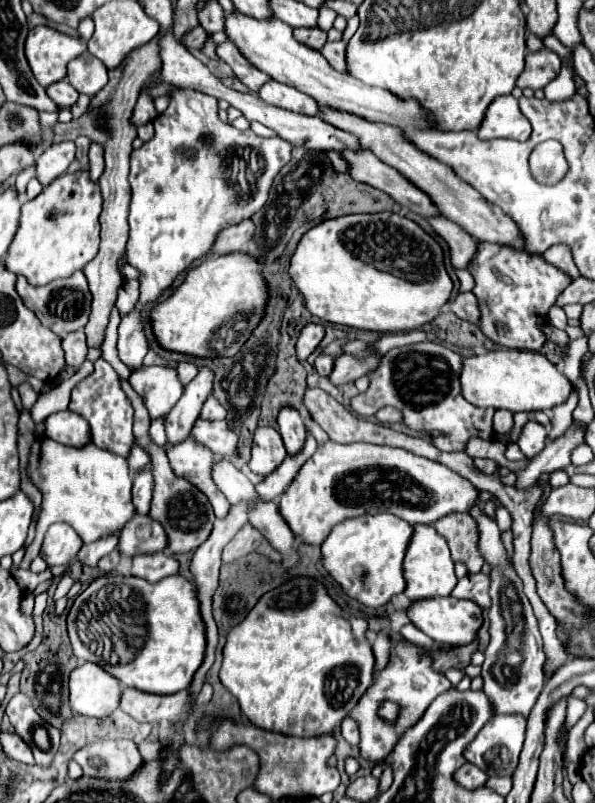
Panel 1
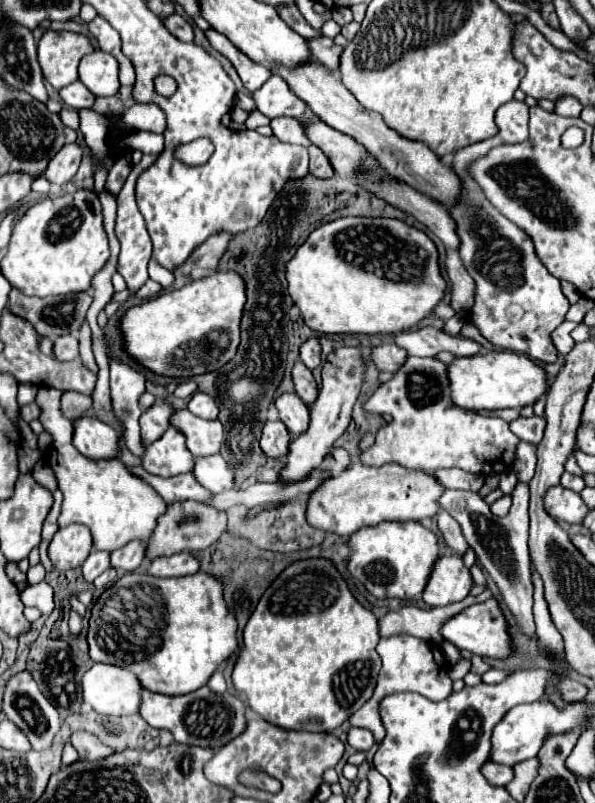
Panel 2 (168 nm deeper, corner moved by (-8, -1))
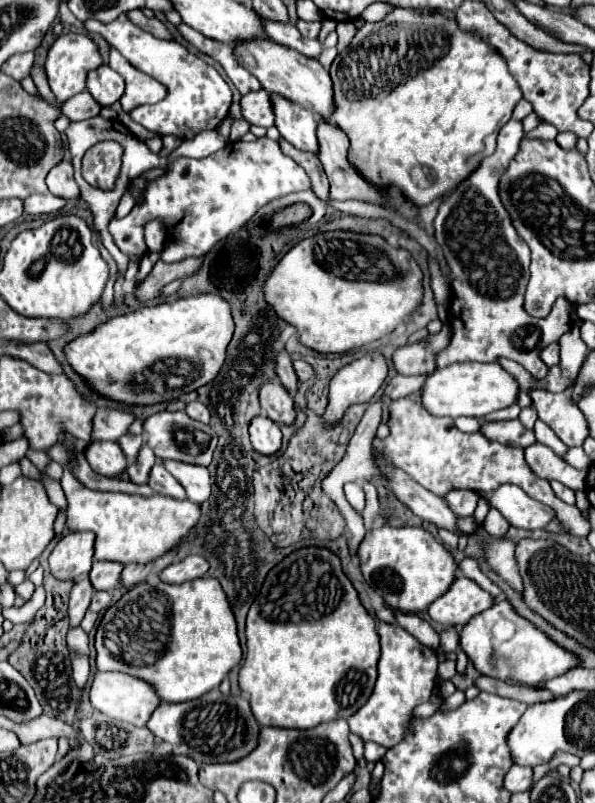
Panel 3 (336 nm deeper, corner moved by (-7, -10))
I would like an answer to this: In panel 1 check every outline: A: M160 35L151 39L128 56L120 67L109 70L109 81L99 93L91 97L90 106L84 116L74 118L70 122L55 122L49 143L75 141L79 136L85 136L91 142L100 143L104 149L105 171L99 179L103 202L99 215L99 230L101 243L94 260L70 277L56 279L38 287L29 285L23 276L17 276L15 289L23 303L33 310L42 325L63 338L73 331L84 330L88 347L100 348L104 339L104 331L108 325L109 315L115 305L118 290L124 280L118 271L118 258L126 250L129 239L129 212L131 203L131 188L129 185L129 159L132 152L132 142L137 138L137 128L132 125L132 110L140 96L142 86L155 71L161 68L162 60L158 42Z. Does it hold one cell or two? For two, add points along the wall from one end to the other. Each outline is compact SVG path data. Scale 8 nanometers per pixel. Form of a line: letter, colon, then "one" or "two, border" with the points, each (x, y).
A: two, border (83, 271), (91, 295), (89, 317), (83, 329)

